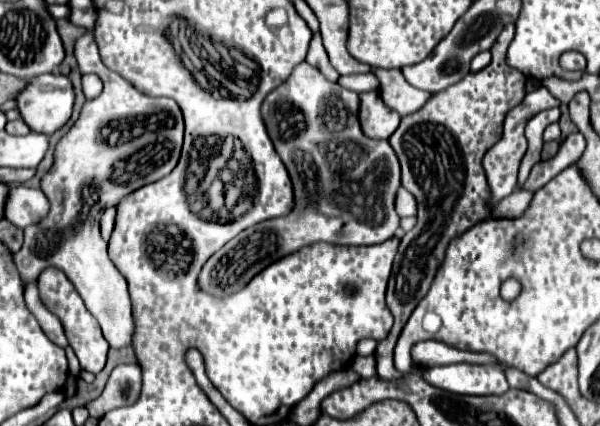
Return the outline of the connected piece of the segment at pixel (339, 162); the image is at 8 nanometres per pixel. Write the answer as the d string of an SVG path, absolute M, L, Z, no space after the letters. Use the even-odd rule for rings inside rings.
M299 63L289 79L269 93L263 103L263 119L269 137L291 175L295 207L287 217L275 217L241 231L215 255L211 255L199 275L199 287L203 291L215 297L231 295L237 289L245 287L259 271L263 271L271 263L313 243L323 241L331 245L377 245L395 235L401 221L395 211L395 195L401 187L399 161L387 139L365 137L359 123L359 103L361 101L355 91L325 81L325 77L309 63ZM377 163L385 163L385 171L381 177L377 177Z

